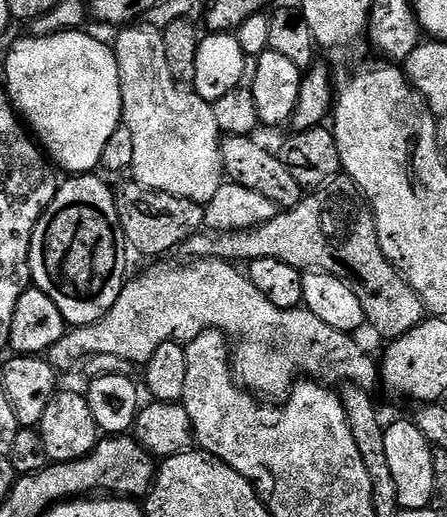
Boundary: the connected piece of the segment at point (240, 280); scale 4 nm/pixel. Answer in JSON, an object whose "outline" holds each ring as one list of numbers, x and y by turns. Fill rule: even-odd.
{"outline":[[211,258,193,259,191,262,184,262,188,264,178,265,177,268,160,263,164,262,153,263,156,265,146,269,141,276,136,276,133,280,131,277,118,294,118,302,114,302,112,309,101,320,88,324,85,328,73,327,65,331,64,337,54,342,54,346,46,353,46,358,53,368,63,370,72,368,75,364,77,367,84,359,94,354,114,354,114,358,126,358,133,366,143,366,152,357,154,350,158,350,158,346,171,340,187,342,198,338,198,334,215,330,227,334,234,341,234,355,230,363,235,383,261,402,283,401,292,391,298,378,311,378,325,386,340,386,347,382,365,390,371,389,372,383,377,383,377,361,372,361,352,341,355,339,349,333,334,330,334,326,326,326,326,322,314,318,314,314,310,314,303,306,274,306,248,281,247,275,241,269,240,272,236,269,239,267,235,263]]}

